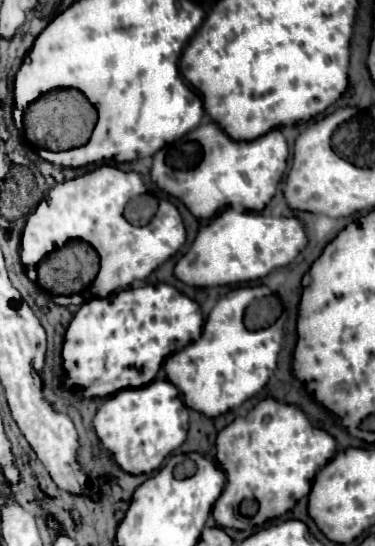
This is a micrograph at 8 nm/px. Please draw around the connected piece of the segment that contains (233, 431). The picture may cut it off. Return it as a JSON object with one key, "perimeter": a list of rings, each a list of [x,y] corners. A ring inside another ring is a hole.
{"perimeter":[[[274,398],[258,402],[246,416],[230,422],[216,438],[216,460],[226,470],[224,492],[214,504],[216,524],[248,530],[258,528],[270,518],[282,516],[300,498],[308,496],[316,472],[326,466],[334,450],[334,436],[318,428],[296,404],[282,404]],[[248,496],[256,498],[260,504],[260,510],[254,514],[254,522],[252,518],[238,514],[240,502]]]}

